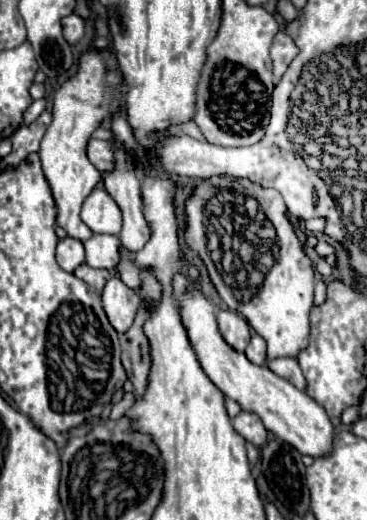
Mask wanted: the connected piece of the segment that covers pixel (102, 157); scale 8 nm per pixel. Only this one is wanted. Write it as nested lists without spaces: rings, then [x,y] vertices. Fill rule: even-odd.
[[[89,139],[87,143],[87,159],[101,171],[111,171],[113,169],[113,151],[111,151],[111,141],[99,141],[99,139]]]

